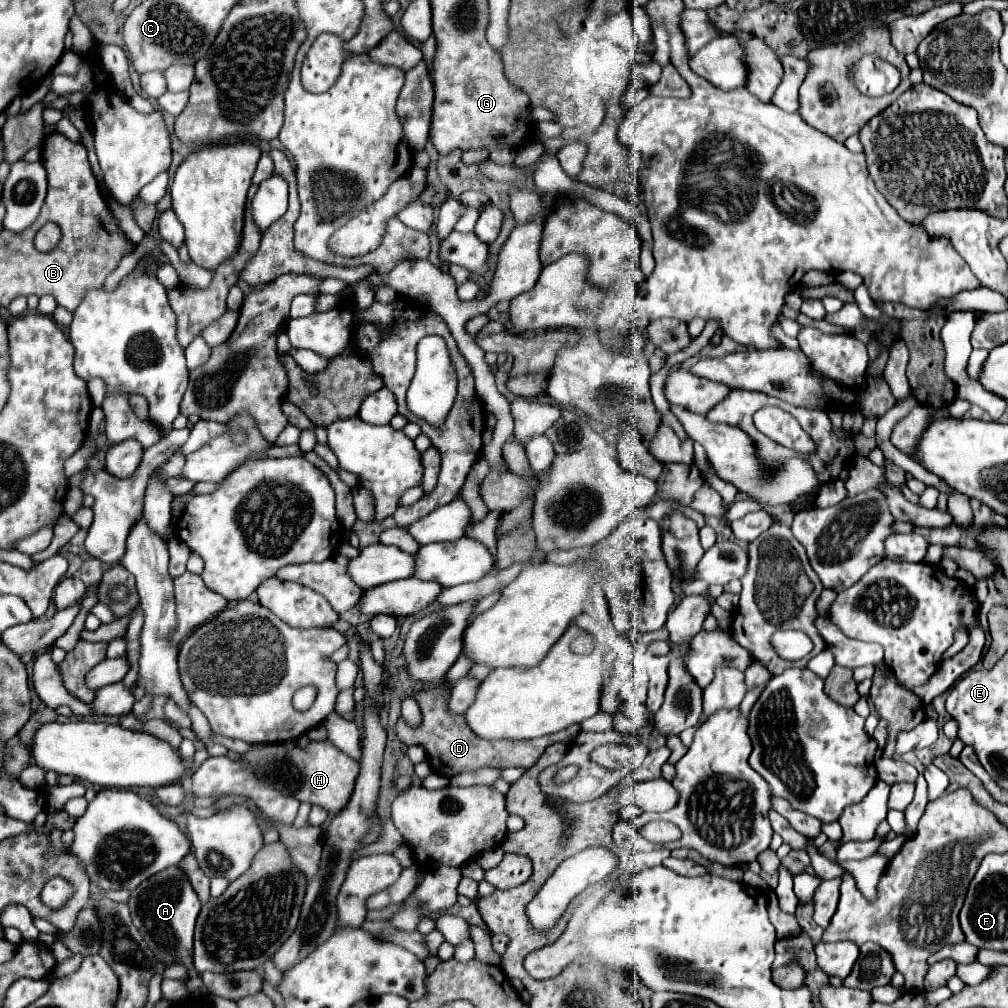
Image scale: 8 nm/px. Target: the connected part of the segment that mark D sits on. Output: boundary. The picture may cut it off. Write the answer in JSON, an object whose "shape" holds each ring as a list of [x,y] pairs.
{"shape":[[[438,683],[430,689],[418,691],[414,695],[414,699],[420,705],[422,711],[422,723],[420,727],[410,727],[402,717],[396,723],[396,733],[398,739],[404,745],[422,745],[428,753],[428,761],[432,765],[432,769],[438,775],[444,777],[452,777],[456,773],[462,771],[472,771],[472,769],[480,769],[482,765],[492,765],[492,767],[532,767],[538,757],[544,753],[544,749],[552,743],[570,743],[578,733],[580,733],[580,725],[570,725],[568,729],[560,731],[560,733],[552,733],[552,735],[544,735],[544,737],[536,737],[532,741],[512,741],[512,739],[496,739],[496,741],[486,741],[482,737],[478,737],[466,723],[464,715],[454,715],[448,709],[448,701],[450,701],[450,687],[446,683]]]}

